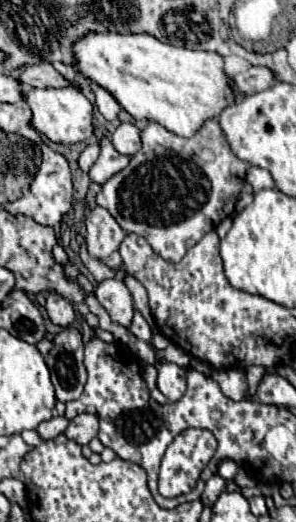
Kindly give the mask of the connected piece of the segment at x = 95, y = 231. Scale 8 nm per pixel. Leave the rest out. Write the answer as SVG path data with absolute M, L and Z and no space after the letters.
M99 206L89 211L85 219L85 226L87 230L85 241L87 241L89 255L101 261L105 261L115 249L119 249L121 241L127 235L119 227L119 223L113 219L111 213Z

